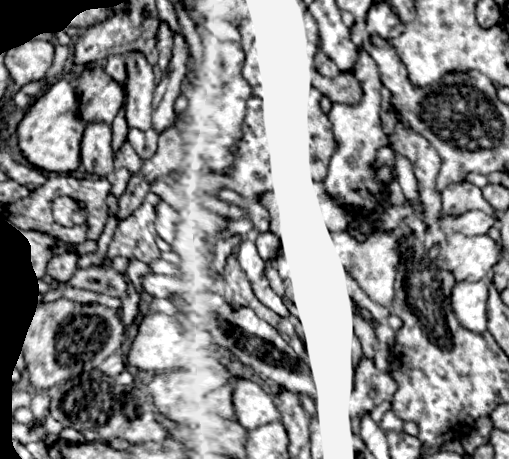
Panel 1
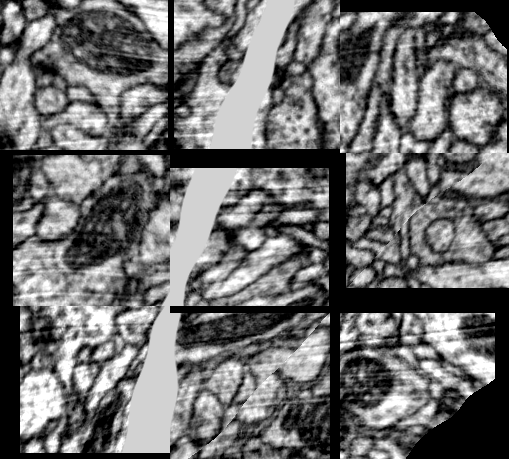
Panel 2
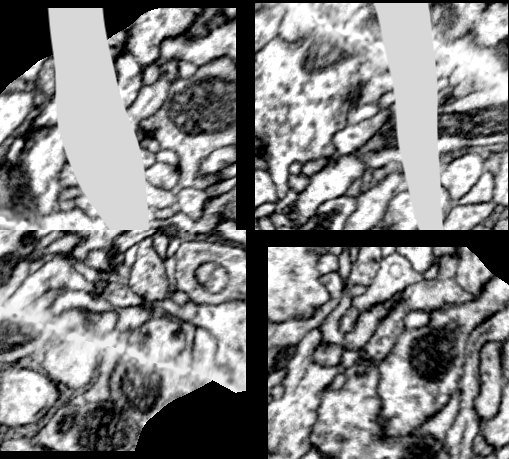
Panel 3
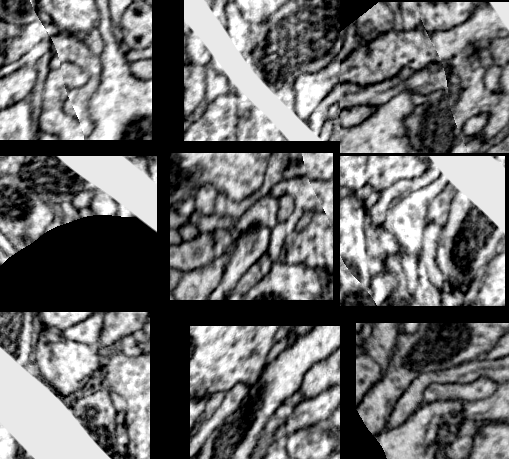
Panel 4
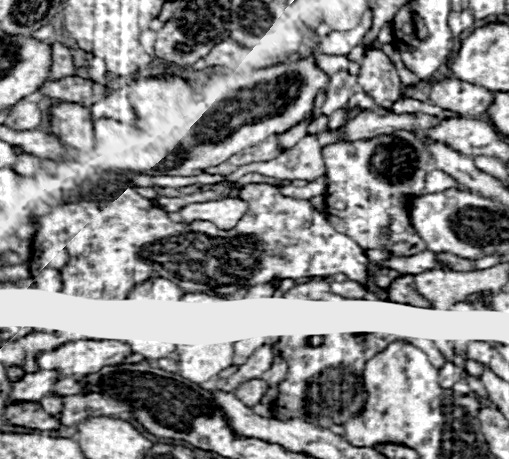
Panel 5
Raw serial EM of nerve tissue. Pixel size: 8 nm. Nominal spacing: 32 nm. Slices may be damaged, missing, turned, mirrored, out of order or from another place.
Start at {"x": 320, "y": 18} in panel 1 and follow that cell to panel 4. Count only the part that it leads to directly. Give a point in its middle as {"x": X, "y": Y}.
{"x": 192, "y": 291}

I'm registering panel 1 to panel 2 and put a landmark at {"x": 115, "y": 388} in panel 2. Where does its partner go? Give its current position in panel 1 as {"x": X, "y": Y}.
{"x": 364, "y": 450}

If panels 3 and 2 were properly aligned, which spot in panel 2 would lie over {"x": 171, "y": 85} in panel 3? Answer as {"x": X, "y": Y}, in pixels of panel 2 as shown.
{"x": 59, "y": 15}

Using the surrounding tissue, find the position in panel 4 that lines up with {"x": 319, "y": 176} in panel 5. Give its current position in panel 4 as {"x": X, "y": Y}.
{"x": 385, "y": 219}

